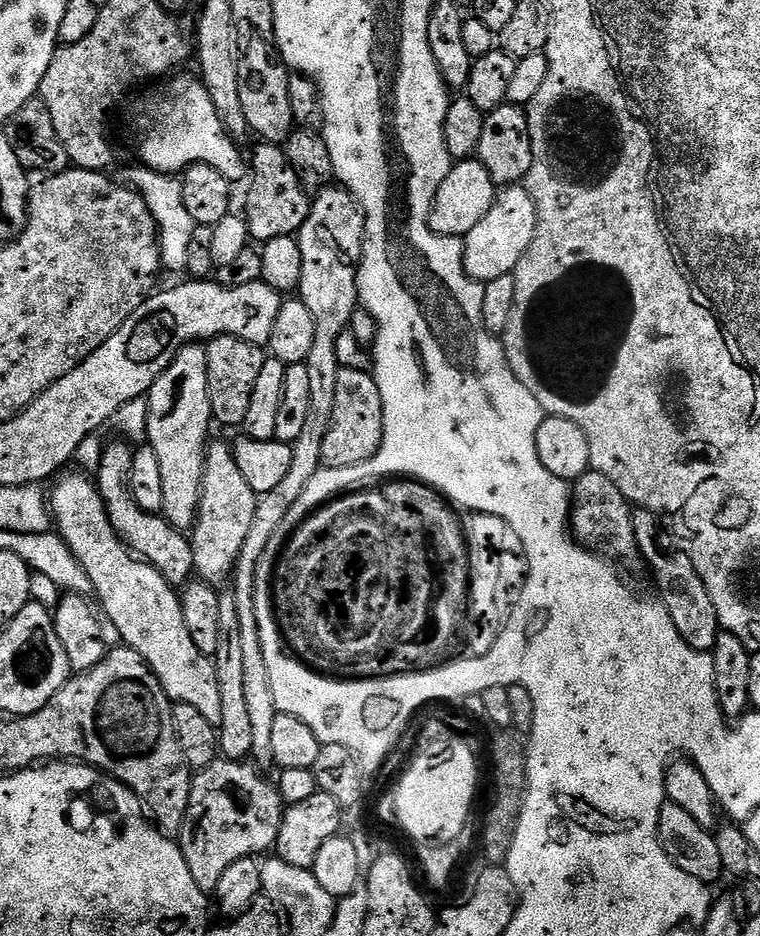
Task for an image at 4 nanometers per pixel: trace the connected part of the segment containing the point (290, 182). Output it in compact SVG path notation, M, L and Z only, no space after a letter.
M267 142L257 145L252 156L250 152L252 185L248 188L248 205L242 209L242 215L248 222L249 237L253 241L263 242L283 236L296 236L308 217L309 193L304 191L302 182L298 182L298 174L294 174L294 166L290 166L281 145Z

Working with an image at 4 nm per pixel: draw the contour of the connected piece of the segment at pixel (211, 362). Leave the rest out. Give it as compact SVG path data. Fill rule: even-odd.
M216 336L206 344L206 382L210 386L210 410L217 425L239 429L246 422L250 407L250 394L254 394L254 382L262 371L266 352L261 345L251 344L242 338Z

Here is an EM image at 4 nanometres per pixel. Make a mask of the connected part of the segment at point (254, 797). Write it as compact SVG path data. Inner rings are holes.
M218 758L193 775L190 806L178 843L190 874L194 874L194 882L206 894L215 893L226 866L234 866L234 862L247 856L259 857L278 838L286 805L280 798L279 787L259 771L263 772L243 760Z

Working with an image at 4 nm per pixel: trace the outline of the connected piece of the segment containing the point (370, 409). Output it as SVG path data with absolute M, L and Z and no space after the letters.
M341 368L338 390L334 397L334 414L330 414L330 430L322 442L321 465L326 468L358 466L378 454L384 437L384 411L382 394L371 371Z

